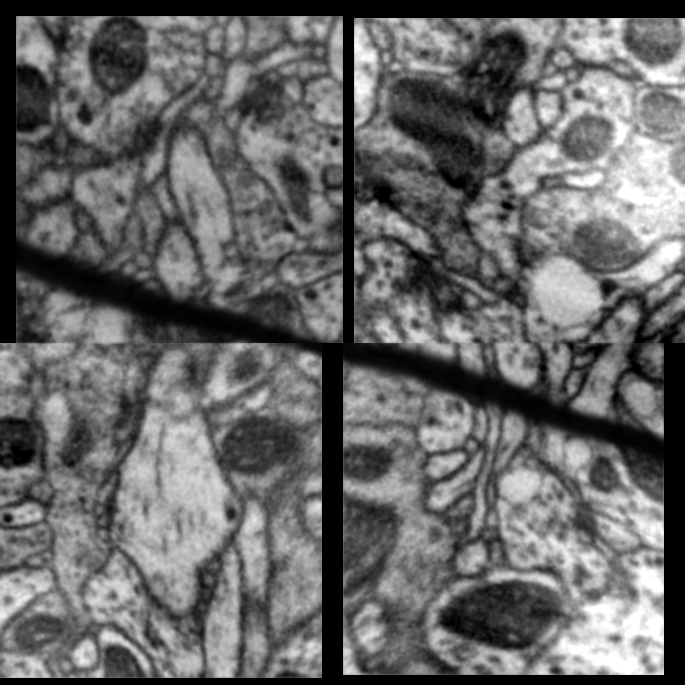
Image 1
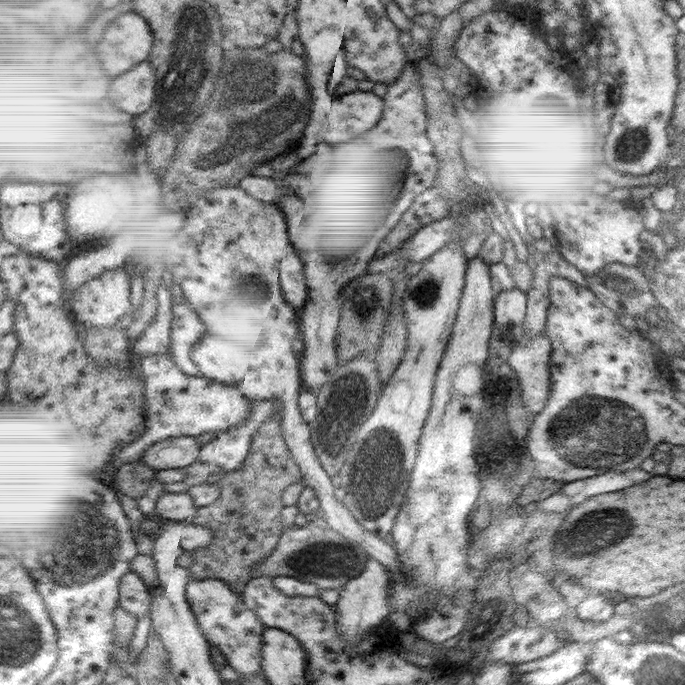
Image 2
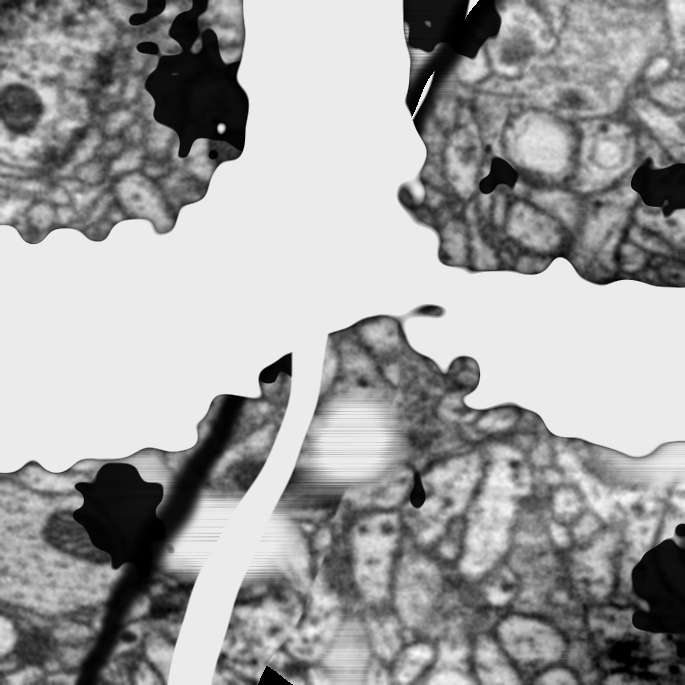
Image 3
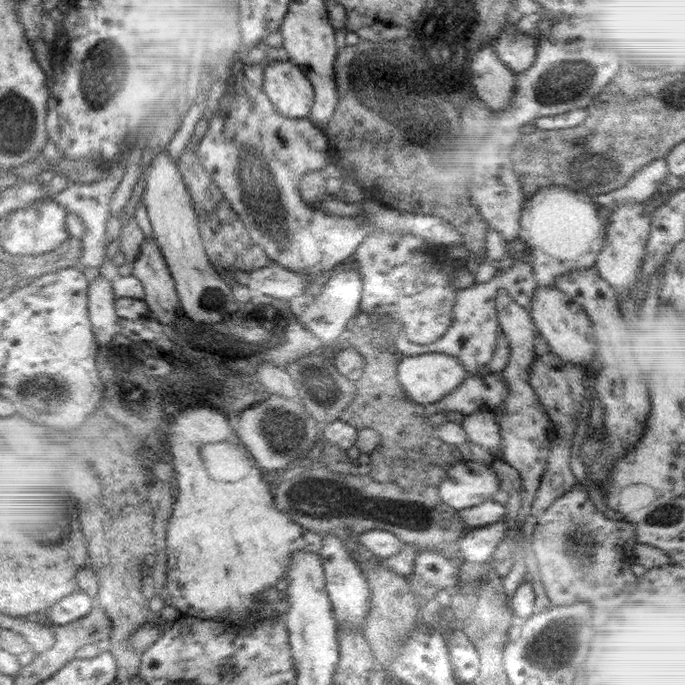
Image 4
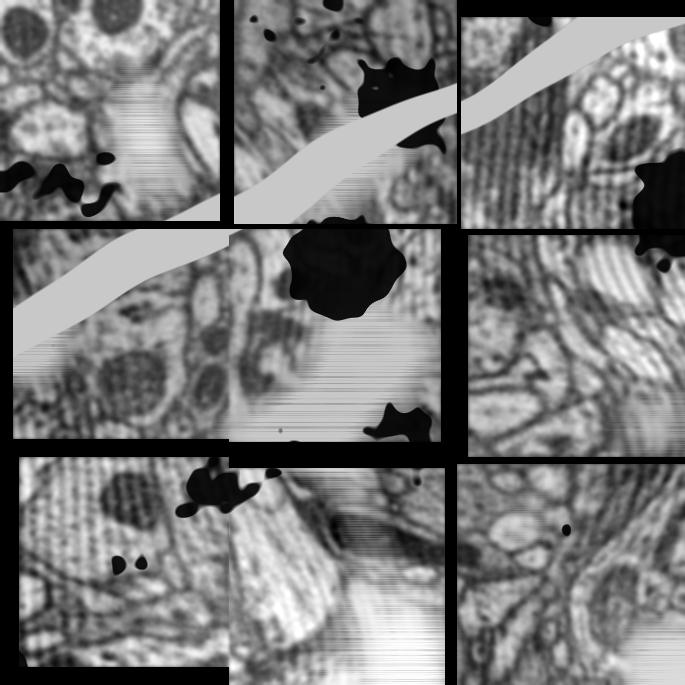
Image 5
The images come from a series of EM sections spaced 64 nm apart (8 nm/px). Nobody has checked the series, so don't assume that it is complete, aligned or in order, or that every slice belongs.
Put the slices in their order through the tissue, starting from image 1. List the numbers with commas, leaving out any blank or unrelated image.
1, 4, 5, 3, 2

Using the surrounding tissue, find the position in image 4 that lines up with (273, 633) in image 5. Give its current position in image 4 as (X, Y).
(191, 594)

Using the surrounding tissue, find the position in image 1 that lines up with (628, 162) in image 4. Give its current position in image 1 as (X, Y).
(644, 240)

